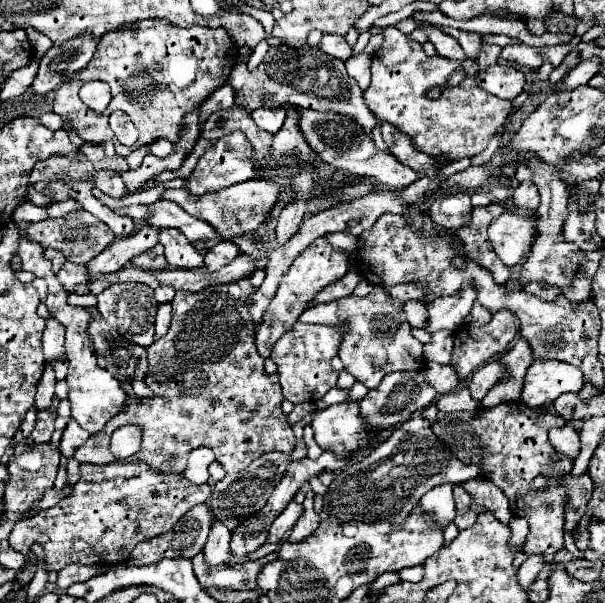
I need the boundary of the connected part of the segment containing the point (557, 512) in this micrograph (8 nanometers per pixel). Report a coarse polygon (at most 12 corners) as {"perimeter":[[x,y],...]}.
{"perimeter":[[523,402],[471,412],[421,410],[463,464],[495,482],[529,536],[513,564],[563,548],[563,494],[531,488],[565,474],[547,430]]}

